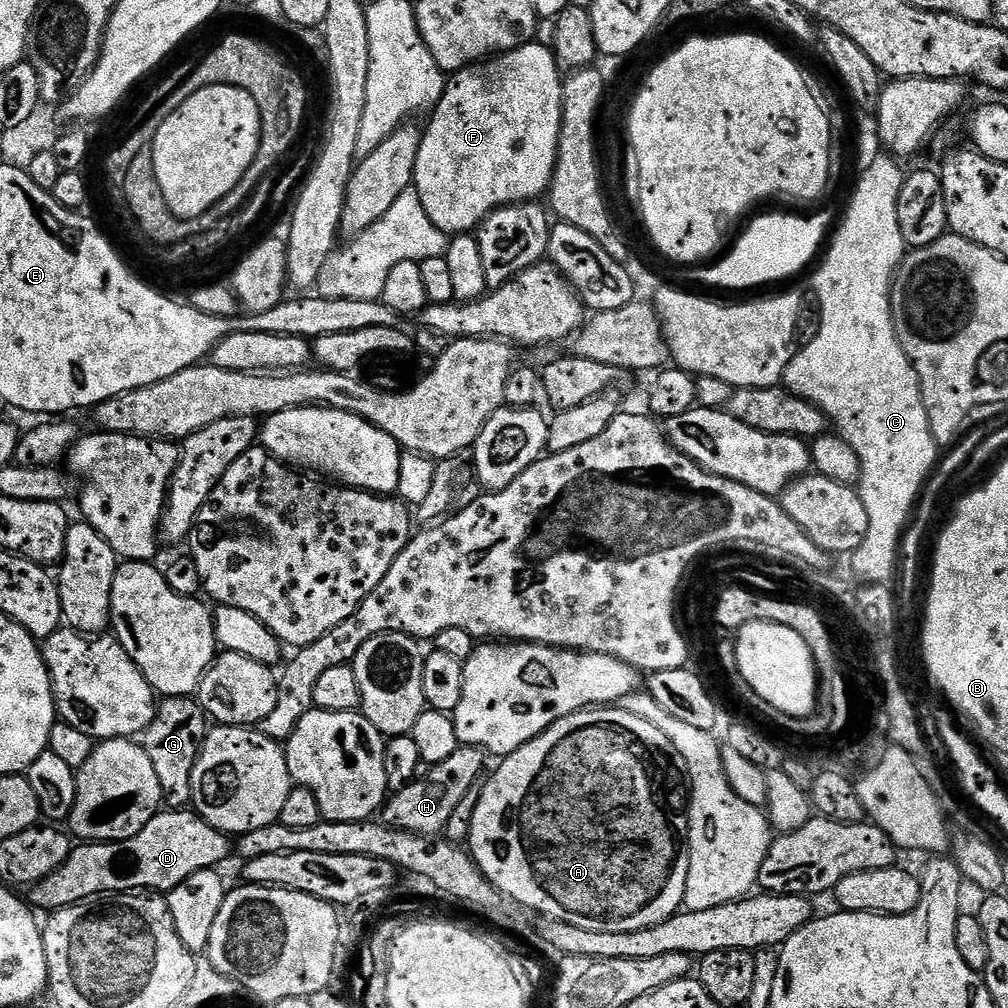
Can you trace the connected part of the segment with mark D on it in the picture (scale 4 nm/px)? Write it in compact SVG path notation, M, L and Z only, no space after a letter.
M161 810L155 818L146 822L146 826L134 838L118 840L115 842L84 842L73 847L68 860L54 874L44 880L31 885L31 903L37 909L68 908L71 904L82 904L86 900L103 897L105 894L119 894L121 892L134 892L137 890L155 890L160 894L167 894L177 888L186 878L195 872L215 869L228 856L229 837L219 832L196 815L192 810Z

